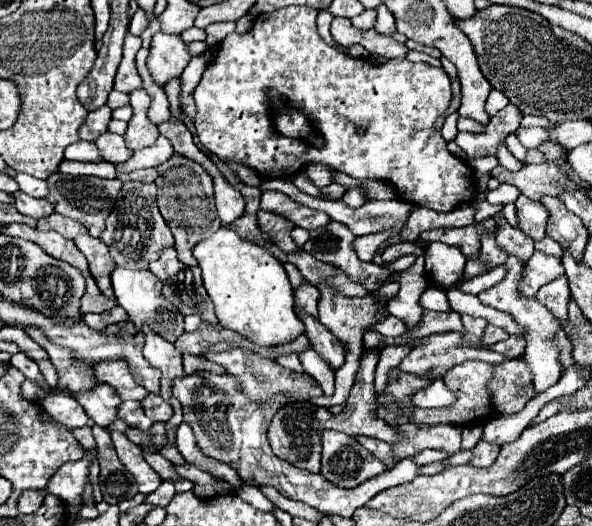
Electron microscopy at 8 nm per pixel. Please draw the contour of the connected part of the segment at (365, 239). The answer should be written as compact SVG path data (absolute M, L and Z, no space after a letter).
M400 230L376 232L368 234L368 236L360 236L360 238L356 238L356 240L352 242L352 250L356 252L356 256L358 256L360 260L370 262L372 256L374 256L374 252L376 252L376 248L380 246L380 242L384 242L384 240L388 240L390 236L396 236L396 234L400 234Z

